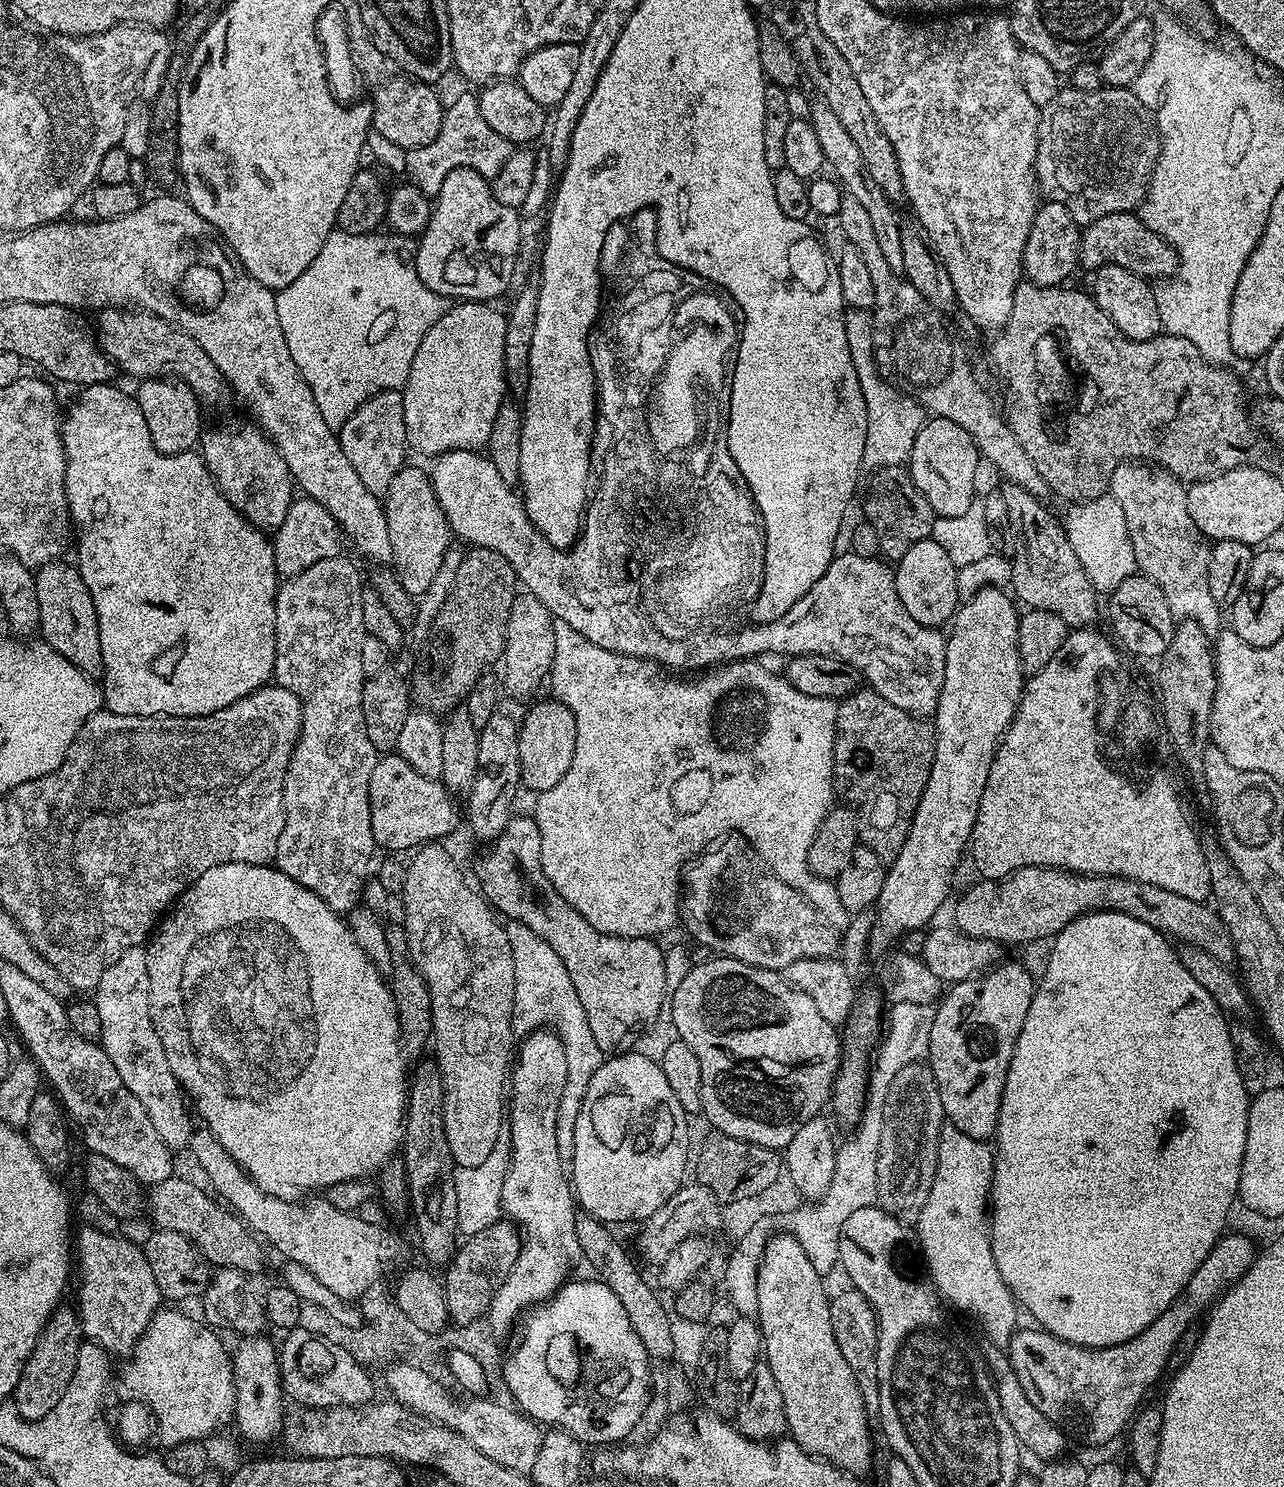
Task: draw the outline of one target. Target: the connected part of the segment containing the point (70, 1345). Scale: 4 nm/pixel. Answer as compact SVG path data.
M65 1306L57 1307L48 1319L40 1341L34 1346L30 1358L20 1375L20 1381L14 1393L14 1403L18 1414L23 1420L45 1420L58 1406L62 1394L70 1386L72 1376L76 1373L76 1359L82 1351L82 1333L80 1331L80 1317Z

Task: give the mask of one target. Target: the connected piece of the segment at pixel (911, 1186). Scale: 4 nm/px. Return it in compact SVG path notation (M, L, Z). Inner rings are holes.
M917 1062L899 1070L889 1086L878 1154L878 1204L892 1216L912 1222L926 1206L926 1198L930 1198L930 1186L934 1186L940 1130L945 1123L942 1094L931 1067Z

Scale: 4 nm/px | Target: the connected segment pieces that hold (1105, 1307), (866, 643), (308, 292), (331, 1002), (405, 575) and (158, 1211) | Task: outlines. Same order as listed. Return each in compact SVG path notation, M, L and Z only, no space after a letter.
M1088 912L1064 927L1051 944L1052 953L1044 964L1044 973L1038 976L1036 992L1030 1010L1026 1010L1026 1022L1022 1022L1022 1034L1018 1034L1010 1070L1006 1074L1006 1086L1002 1090L1002 1106L994 1137L996 1169L992 1175L990 1197L992 1249L1006 1286L1016 1297L1019 1307L1028 1308L1039 1327L1083 1348L1105 1348L1130 1342L1130 1338L1142 1334L1154 1318L1161 1316L1178 1299L1190 1278L1194 1278L1194 1270L1202 1266L1225 1231L1224 1223L1232 1212L1232 1203L1237 1203L1240 1190L1250 1093L1244 1089L1241 1077L1236 1079L1236 1096L1188 1096L1188 1092L1180 1088L1180 1064L1184 1064L1180 1056L1184 1056L1184 1052L1224 1056L1228 1064L1235 1062L1236 1055L1232 1049L1229 1021L1224 1021L1226 1013L1215 1004L1202 982L1182 966L1179 951L1164 933L1130 914Z
M853 552L842 553L841 556L833 558L826 574L822 574L822 578L818 578L818 582L814 582L814 586L810 586L810 590L806 590L806 594L798 598L798 602L794 602L794 606L790 606L790 610L786 610L782 618L774 618L765 624L752 622L749 625L749 628L740 628L737 632L736 629L729 630L724 636L704 636L704 632L700 632L700 640L710 638L712 648L690 648L690 644L698 636L684 636L684 632L676 632L676 628L668 632L668 628L660 624L660 620L652 620L652 624L648 624L648 620L632 620L631 632L634 636L622 636L620 640L620 636L616 638L616 632L608 628L608 645L604 648L623 656L637 656L639 660L654 660L661 666L669 664L672 668L685 668L688 671L685 673L688 674L710 670L734 660L764 658L767 652L773 652L776 656L785 655L784 657L788 658L805 654L840 656L846 662L850 662L850 666L859 670L861 677L867 683L868 680L872 683L869 684L871 691L886 698L886 702L921 718L935 713L936 697L940 694L946 670L945 633L935 628L925 628L901 610L900 599L896 593L896 577L893 569L883 559L862 558Z
M333 230L318 258L314 258L290 286L276 292L278 322L282 322L286 334L290 358L294 358L301 378L310 386L326 426L334 430L339 430L369 396L403 389L410 378L414 354L418 346L422 346L422 338L426 338L430 326L434 326L450 307L445 297L430 290L422 278L418 278L417 241L410 236L385 232L350 234Z
M226 862L222 866L210 866L210 870L206 870L206 874L202 874L202 878L195 880L180 895L179 900L172 905L167 915L159 921L158 927L151 933L146 944L156 1020L160 1024L164 1044L167 1044L168 1056L173 1068L184 1080L184 1084L193 1090L193 1095L197 1097L196 1100L199 1101L201 1111L207 1116L209 1123L212 1123L210 1130L214 1134L214 1138L218 1138L218 1142L224 1149L238 1161L248 1179L253 1180L264 1191L272 1193L273 1196L280 1196L284 1200L292 1200L293 1198L303 1197L305 1194L315 1193L312 1192L315 1188L335 1189L336 1183L344 1179L345 1176L355 1176L359 1172L367 1172L370 1168L376 1167L376 1164L380 1163L380 1160L392 1151L392 1145L395 1144L396 1137L399 1136L400 1109L403 1108L403 1088L410 1083L410 1077L401 1068L399 1049L396 1045L396 1018L392 1008L392 1000L385 992L383 984L380 984L380 980L377 979L378 974L374 967L368 964L369 960L365 960L364 952L359 942L355 940L350 924L347 924L344 920L347 919L341 913L332 910L330 906L326 906L326 902L322 898L318 898L318 894L306 890L306 886L294 882L294 878L290 878L275 866L247 864L246 862Z
M405 466L390 482L383 497L386 527L390 529L393 547L391 563L396 564L395 575L413 598L420 598L430 590L430 584L438 575L444 557L449 555L448 540L453 539L452 528L446 522L446 514L434 494L432 477L420 468Z
M178 1174L153 1185L148 1196L148 1214L151 1214L156 1224L154 1226L158 1230L172 1230L190 1238L192 1244L214 1266L236 1268L255 1274L262 1264L259 1239L231 1209L214 1199L206 1190L205 1192L192 1181L180 1178Z

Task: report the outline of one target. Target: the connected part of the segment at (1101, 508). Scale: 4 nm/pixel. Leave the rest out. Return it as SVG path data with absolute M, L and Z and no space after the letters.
M1105 494L1093 500L1082 500L1071 505L1068 517L1063 517L1062 525L1073 546L1082 570L1100 594L1110 594L1126 578L1137 575L1134 548L1130 534L1126 530L1125 515L1122 506L1118 506L1111 494Z

